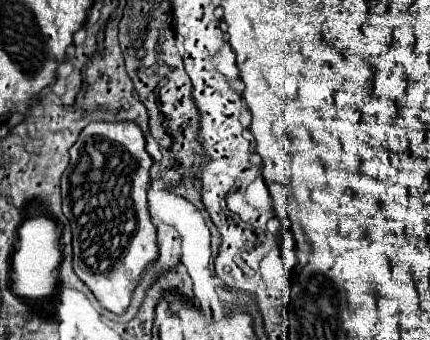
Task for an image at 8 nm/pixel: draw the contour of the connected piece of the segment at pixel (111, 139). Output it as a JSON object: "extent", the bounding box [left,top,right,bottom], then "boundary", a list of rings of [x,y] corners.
{"extent":[62,122,160,314],"boundary":[[[92,122],[70,148],[70,164],[62,174],[62,212],[72,226],[74,272],[114,314],[128,310],[142,274],[160,256],[146,198],[150,166],[144,134],[134,122]]]}

